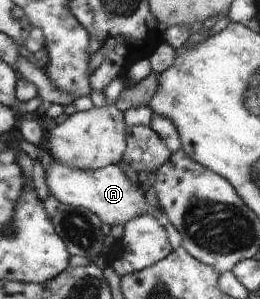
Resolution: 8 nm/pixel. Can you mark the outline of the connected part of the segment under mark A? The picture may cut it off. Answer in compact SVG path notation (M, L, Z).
M53 159L51 168L46 171L46 181L51 195L56 197L61 204L71 204L88 209L98 215L101 223L107 223L111 227L113 225L125 226L130 219L145 214L155 216L162 226L170 223L165 212L150 205L145 200L145 193L140 185L133 184L117 164L111 164L98 170L78 170Z

